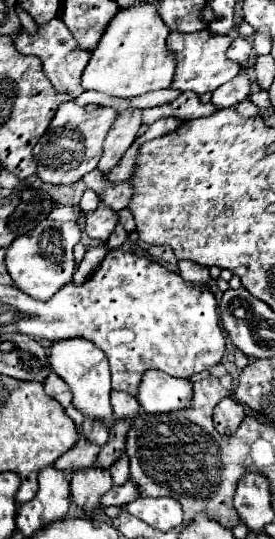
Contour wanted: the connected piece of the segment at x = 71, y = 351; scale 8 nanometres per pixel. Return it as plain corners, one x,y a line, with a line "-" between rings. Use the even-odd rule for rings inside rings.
61,341
51,347
51,367
53,371
69,385
73,393
73,407
81,411
85,417
101,421
107,429
113,425
113,407
109,401
111,393
111,371
109,361
101,349
97,349
91,341

